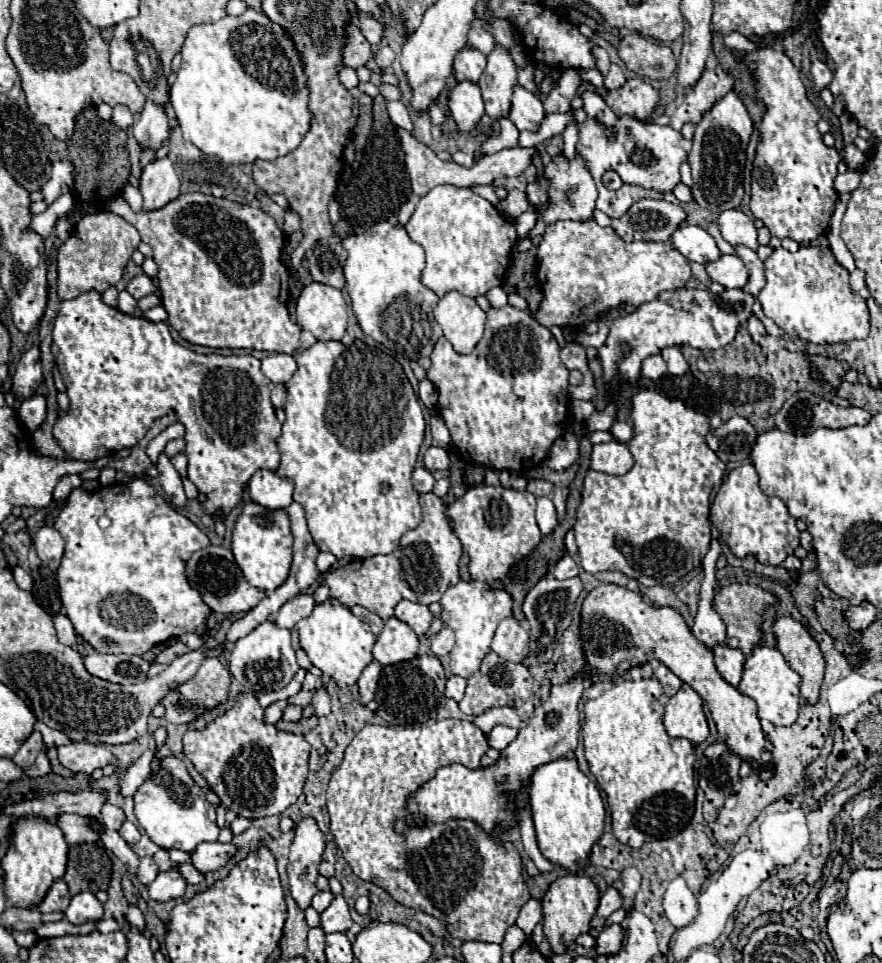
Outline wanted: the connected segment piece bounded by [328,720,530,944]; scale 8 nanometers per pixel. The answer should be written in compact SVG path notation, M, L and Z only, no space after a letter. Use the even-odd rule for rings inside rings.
M440 720L426 728L418 728L418 724L404 728L364 726L346 748L342 764L330 778L328 814L336 844L356 876L384 888L406 908L414 908L438 918L446 924L446 930L452 938L462 942L482 940L500 944L506 928L514 924L522 904L530 900L530 888L524 880L520 852L512 842L498 840L494 834L482 830L482 826L478 826L474 820L452 818L448 822L416 824L406 806L410 794L414 794L422 782L434 778L442 766L462 764L478 770L488 748L490 746L484 732L466 720ZM396 820L406 820L408 826L404 832L394 830Z

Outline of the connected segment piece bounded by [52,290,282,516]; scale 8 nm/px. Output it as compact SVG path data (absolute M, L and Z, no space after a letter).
M94 290L60 304L52 340L52 354L70 398L70 410L54 424L54 438L72 460L96 460L100 456L132 448L144 438L156 418L176 412L178 422L186 428L188 478L206 494L202 508L208 514L222 510L226 516L242 500L242 490L256 470L278 468L278 438L282 424L276 420L274 406L270 402L274 384L262 374L258 358L250 354L196 354L174 342L168 324L122 314L118 308L106 306Z

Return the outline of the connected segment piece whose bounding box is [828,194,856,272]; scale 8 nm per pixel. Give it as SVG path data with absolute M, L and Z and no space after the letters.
M840 194L840 202L836 204L836 210L834 210L832 220L830 220L828 240L830 240L830 248L832 248L832 252L834 252L834 256L836 256L836 260L838 260L846 270L852 272L852 270L856 268L856 266L854 266L854 258L852 258L852 254L848 252L846 244L844 244L842 238L840 238L840 222L842 222L842 216L844 216L844 212L846 212L848 200L850 200L850 194Z

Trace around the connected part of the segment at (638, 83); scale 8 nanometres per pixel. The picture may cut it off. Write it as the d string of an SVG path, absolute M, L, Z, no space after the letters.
M630 78L626 80L626 86L620 86L618 90L610 90L606 96L606 104L614 110L614 114L618 116L628 114L642 122L650 118L650 114L658 106L658 100L660 100L660 92L642 78Z

